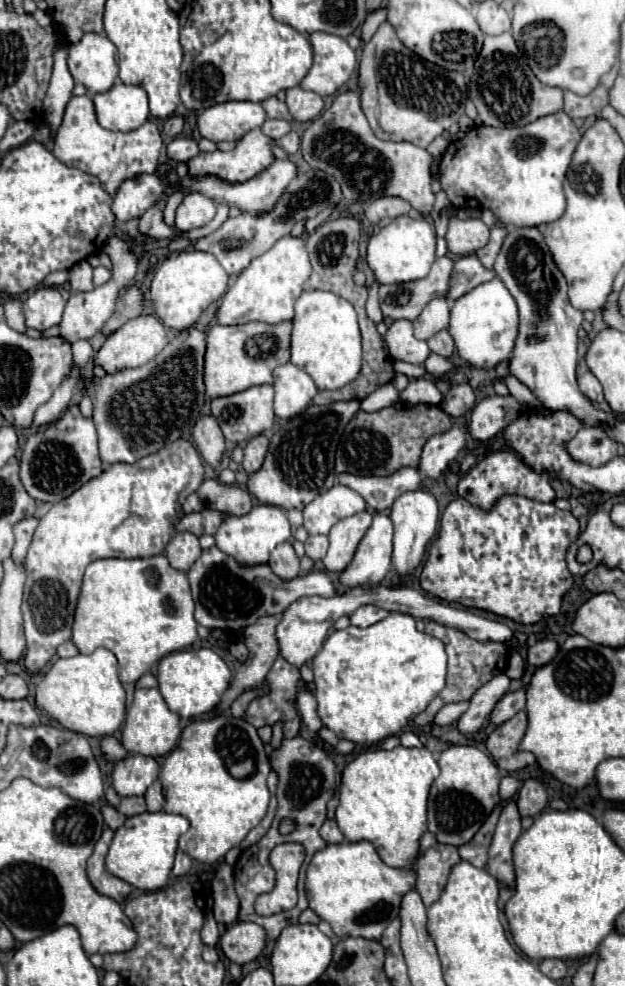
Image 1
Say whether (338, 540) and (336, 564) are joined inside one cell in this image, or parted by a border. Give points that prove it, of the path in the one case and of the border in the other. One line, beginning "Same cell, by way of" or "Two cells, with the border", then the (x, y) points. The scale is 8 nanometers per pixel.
Same cell, by way of (333, 561)

